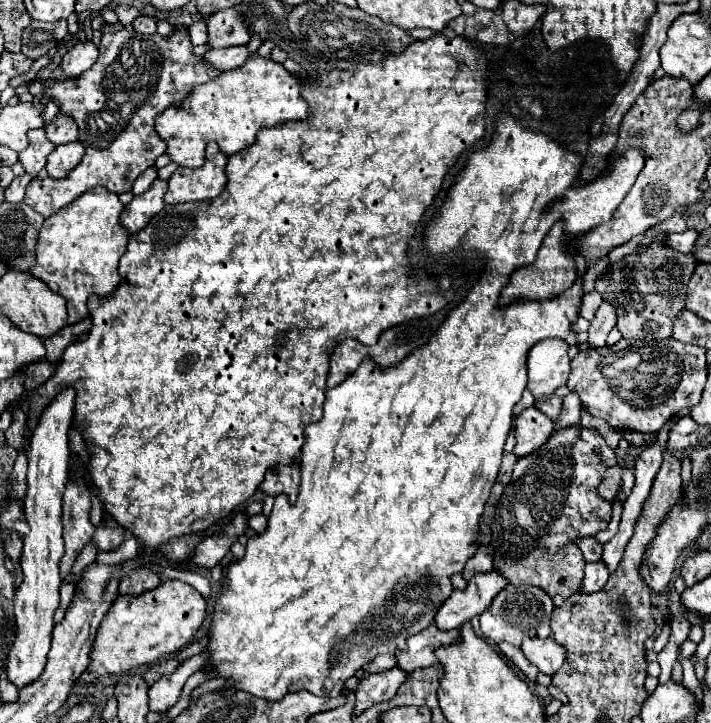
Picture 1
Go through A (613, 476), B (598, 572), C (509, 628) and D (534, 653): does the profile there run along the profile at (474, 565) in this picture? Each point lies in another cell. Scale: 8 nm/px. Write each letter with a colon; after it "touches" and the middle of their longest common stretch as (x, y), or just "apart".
A: apart
B: apart
C: apart
D: apart

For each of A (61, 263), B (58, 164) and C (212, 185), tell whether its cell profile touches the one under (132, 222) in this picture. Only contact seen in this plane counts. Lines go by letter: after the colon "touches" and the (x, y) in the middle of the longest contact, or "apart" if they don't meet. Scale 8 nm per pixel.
A: touches (120, 224)
B: apart
C: touches (165, 193)

